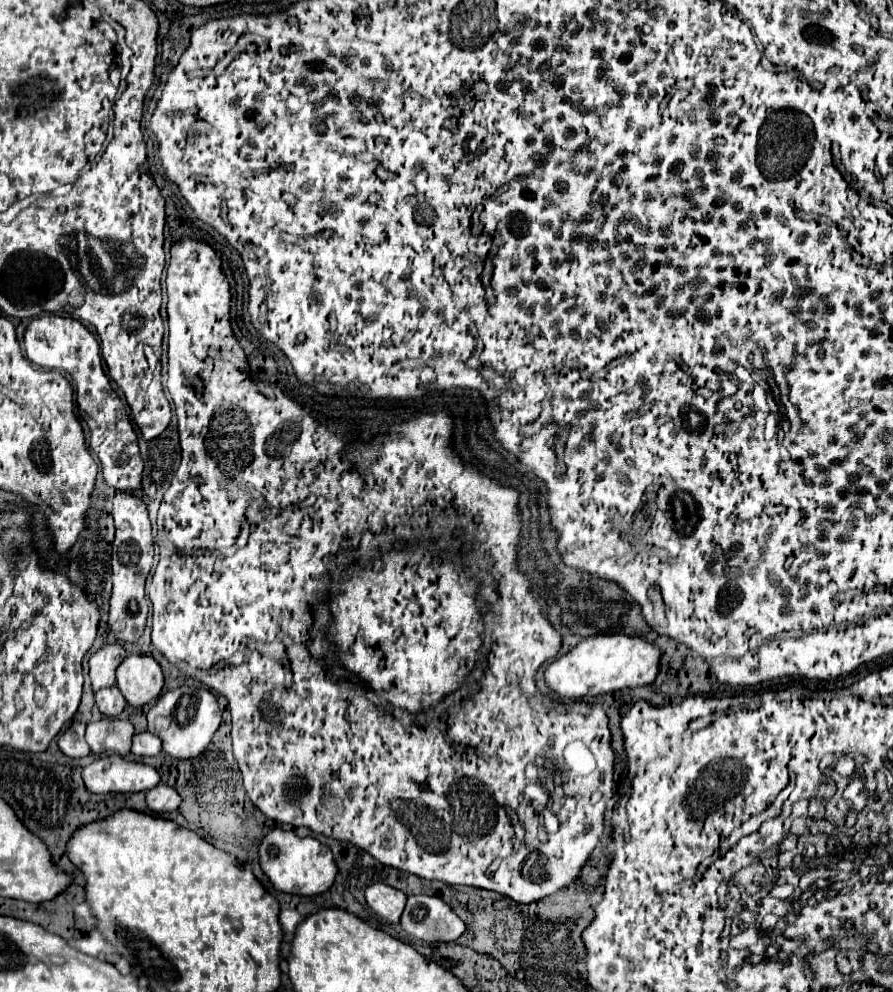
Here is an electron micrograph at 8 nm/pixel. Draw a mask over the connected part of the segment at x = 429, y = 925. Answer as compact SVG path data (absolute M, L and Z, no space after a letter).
M424 894L408 896L400 924L410 936L424 942L454 942L466 930L464 922L448 904Z

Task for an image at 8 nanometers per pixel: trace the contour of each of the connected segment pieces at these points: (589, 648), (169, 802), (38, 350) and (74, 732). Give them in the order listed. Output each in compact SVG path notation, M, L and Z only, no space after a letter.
M622 634L596 636L582 640L568 654L556 658L544 672L548 686L562 698L598 696L614 690L636 688L652 684L660 670L660 648L642 638L630 638Z
M158 784L146 792L146 804L152 812L174 812L180 806L182 798L178 792L166 784Z
M48 314L34 318L24 332L24 348L30 362L42 368L54 368L68 372L76 386L76 402L80 414L90 428L90 448L102 462L102 474L106 484L116 490L138 490L142 482L144 462L140 458L138 438L126 414L124 402L112 392L110 380L100 364L100 348L96 338L74 318Z
M72 722L58 738L58 746L60 750L68 756L68 758L84 758L90 754L90 748L84 740L84 724L80 722Z

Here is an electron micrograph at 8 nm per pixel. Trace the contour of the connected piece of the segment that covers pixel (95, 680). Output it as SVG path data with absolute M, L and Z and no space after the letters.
M118 642L106 644L90 656L88 666L90 666L90 682L94 692L116 684L116 668L124 658L126 658L126 650Z

